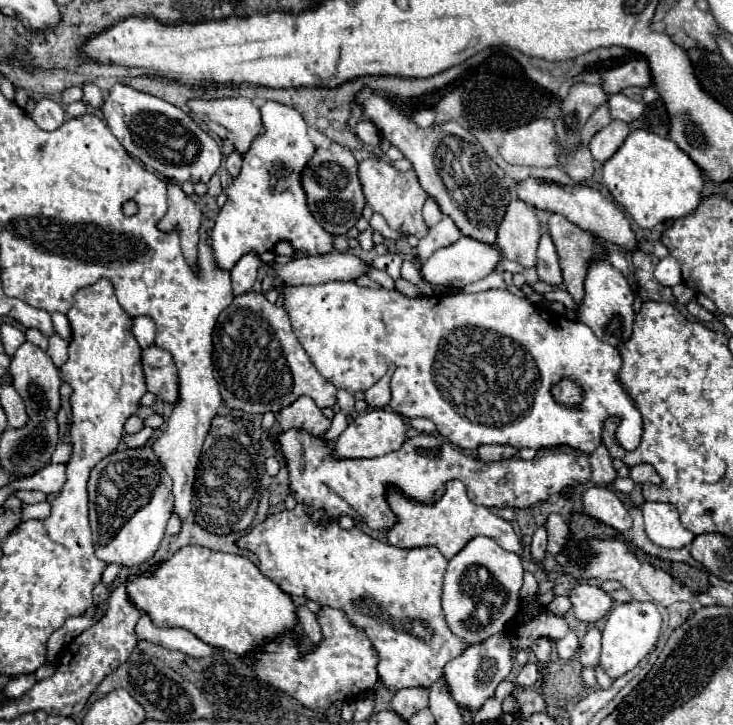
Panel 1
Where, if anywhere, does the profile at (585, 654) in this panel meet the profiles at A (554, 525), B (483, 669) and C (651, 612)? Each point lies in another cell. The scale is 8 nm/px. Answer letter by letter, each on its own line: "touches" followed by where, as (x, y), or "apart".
A: apart
B: apart
C: touches (600, 644)

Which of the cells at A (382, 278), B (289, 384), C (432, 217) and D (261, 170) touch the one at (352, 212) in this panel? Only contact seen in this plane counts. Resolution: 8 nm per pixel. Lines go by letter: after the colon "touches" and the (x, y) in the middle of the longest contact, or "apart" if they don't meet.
A: apart
B: apart
C: apart
D: touches (306, 199)

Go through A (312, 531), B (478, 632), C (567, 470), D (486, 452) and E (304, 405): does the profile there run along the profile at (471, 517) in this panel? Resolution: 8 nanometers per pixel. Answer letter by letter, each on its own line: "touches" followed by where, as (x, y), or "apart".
A: touches (416, 548)
B: touches (492, 540)
C: touches (433, 502)
D: apart
E: apart

